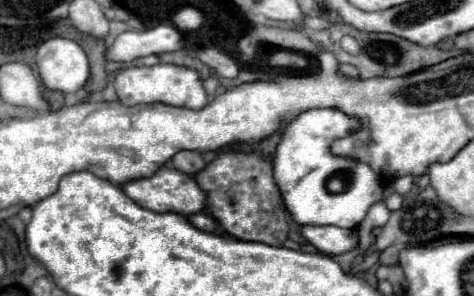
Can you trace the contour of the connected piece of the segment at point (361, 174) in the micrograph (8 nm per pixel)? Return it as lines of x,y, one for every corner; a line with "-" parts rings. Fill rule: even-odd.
311,109
291,121
281,135
277,153
273,159
273,177
283,195
285,209
291,213
297,225
335,225
355,229
369,207
383,197
383,179
355,159
335,157
329,153
329,145
337,137
345,137
355,131
359,123
337,109
-
329,177
343,177
347,187
341,193
329,193
325,183

